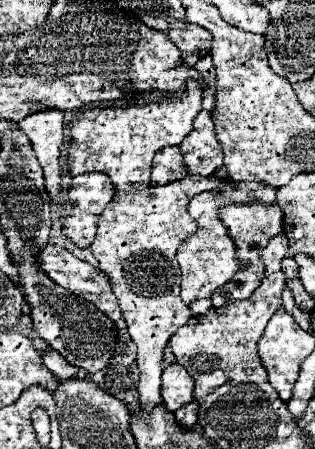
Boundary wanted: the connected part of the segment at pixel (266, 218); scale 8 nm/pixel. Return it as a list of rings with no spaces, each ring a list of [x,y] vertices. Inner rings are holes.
[[[260,202],[230,204],[218,212],[218,218],[224,222],[228,236],[232,238],[232,242],[236,246],[240,266],[232,280],[228,280],[224,286],[214,290],[212,306],[224,306],[224,304],[230,304],[236,300],[244,300],[258,288],[258,284],[262,280],[262,272],[264,272],[260,252],[262,252],[262,248],[266,248],[266,244],[270,242],[272,236],[282,232],[282,210],[278,204],[260,204]]]

